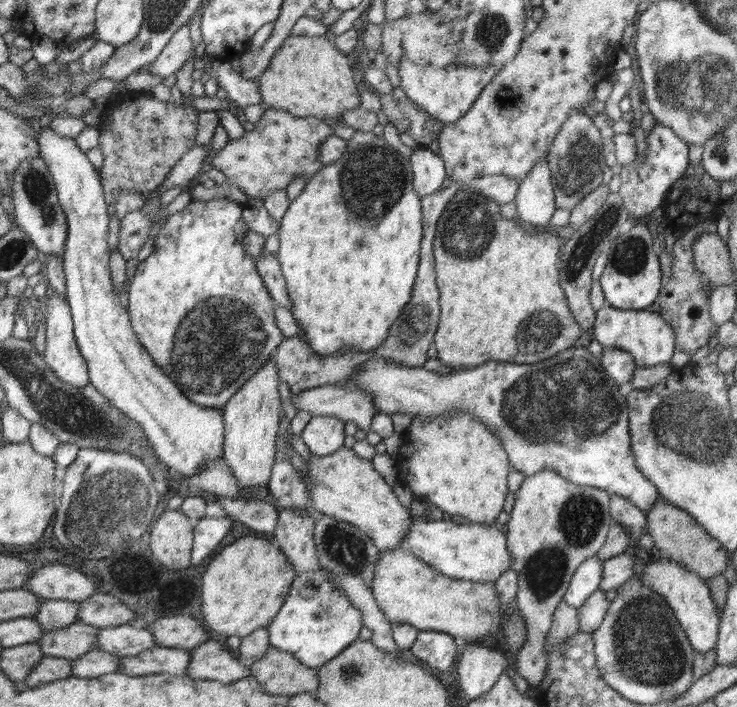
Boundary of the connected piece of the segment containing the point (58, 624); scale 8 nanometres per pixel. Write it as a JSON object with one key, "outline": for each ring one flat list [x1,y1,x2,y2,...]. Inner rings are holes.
{"outline":[[40,600,33,618,39,622,43,631,60,630,79,620,79,606,78,603,68,600]]}

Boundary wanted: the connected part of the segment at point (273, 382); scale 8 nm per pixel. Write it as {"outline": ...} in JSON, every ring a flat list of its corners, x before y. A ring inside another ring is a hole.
{"outline":[[273,355,235,392,234,396,228,399,228,402,222,408,225,426,222,457,231,468,232,474,237,478,243,496,252,496,254,491,264,485,267,486,270,476,272,476,272,465,276,454,275,444,278,432,280,432,278,424,280,424,281,411,278,393,278,385,281,380,278,376,278,369]]}

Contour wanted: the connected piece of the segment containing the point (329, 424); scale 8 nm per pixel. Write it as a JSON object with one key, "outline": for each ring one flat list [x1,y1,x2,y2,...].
{"outline":[[315,416,306,424,300,436,312,454,326,456,343,446,345,424,335,416]]}

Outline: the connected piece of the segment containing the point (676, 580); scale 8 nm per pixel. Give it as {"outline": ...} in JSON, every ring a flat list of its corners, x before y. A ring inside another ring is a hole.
{"outline":[[662,556,658,560,648,560,641,575,641,577,637,577,642,581,642,585,646,585,666,599,668,606,678,619,679,625,684,629,692,649,702,652,702,654,716,650,721,615,714,604,707,582,702,581,690,569,668,560,666,556]]}

